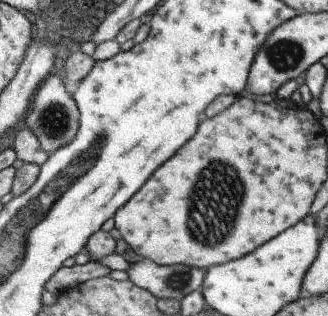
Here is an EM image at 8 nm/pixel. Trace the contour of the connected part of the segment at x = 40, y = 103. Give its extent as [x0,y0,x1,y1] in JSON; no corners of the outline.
[22,74,81,156]

